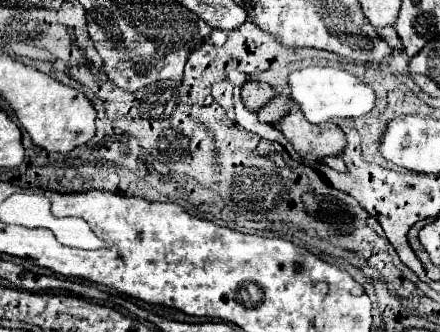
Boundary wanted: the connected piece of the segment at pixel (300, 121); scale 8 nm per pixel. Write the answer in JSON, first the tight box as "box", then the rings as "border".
{"box":[280,107,346,165],"border":[[[298,107],[280,121],[280,131],[308,165],[320,163],[324,157],[338,157],[346,149],[346,135],[338,125],[310,125]]]}

